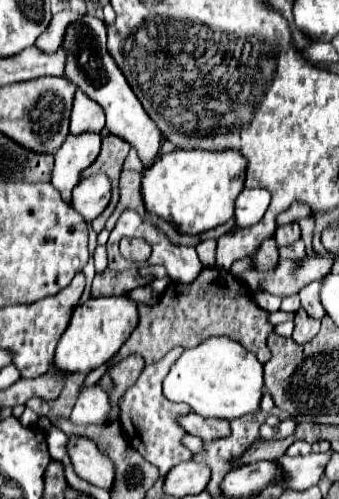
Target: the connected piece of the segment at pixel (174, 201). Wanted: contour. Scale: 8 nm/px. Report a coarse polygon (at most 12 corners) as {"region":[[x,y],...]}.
{"region":[[176,150],[144,172],[144,204],[178,232],[234,216],[248,160]]}

